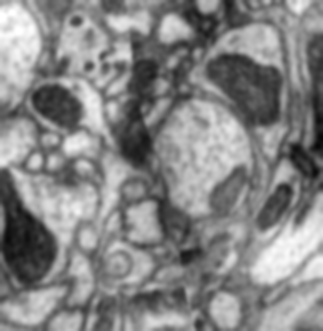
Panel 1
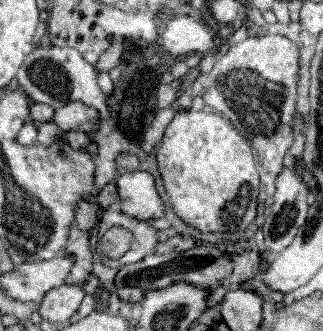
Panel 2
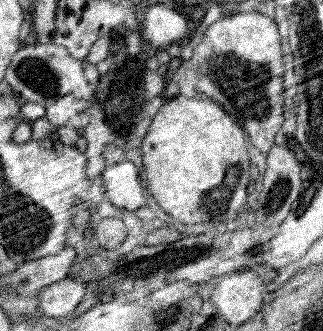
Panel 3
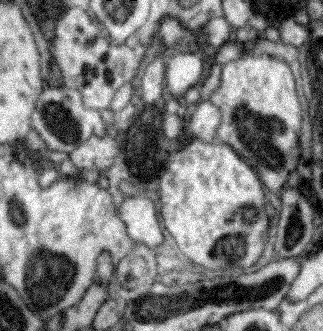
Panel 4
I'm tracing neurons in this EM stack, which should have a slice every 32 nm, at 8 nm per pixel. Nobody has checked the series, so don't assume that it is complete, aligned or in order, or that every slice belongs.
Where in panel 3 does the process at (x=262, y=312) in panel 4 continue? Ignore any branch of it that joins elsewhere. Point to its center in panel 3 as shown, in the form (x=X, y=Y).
(x=241, y=295)

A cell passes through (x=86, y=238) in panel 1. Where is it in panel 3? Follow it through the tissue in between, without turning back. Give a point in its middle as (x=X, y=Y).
(x=81, y=219)

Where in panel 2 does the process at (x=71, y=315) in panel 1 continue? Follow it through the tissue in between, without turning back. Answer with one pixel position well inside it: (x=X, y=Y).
(x=59, y=306)

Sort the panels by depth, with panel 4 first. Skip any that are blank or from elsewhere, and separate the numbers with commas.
4, 3, 2, 1

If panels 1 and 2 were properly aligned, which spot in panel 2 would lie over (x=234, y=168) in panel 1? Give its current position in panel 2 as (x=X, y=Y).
(x=240, y=186)

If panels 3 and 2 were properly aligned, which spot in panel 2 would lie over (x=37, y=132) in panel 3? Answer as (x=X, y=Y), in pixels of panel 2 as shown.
(x=44, y=134)

